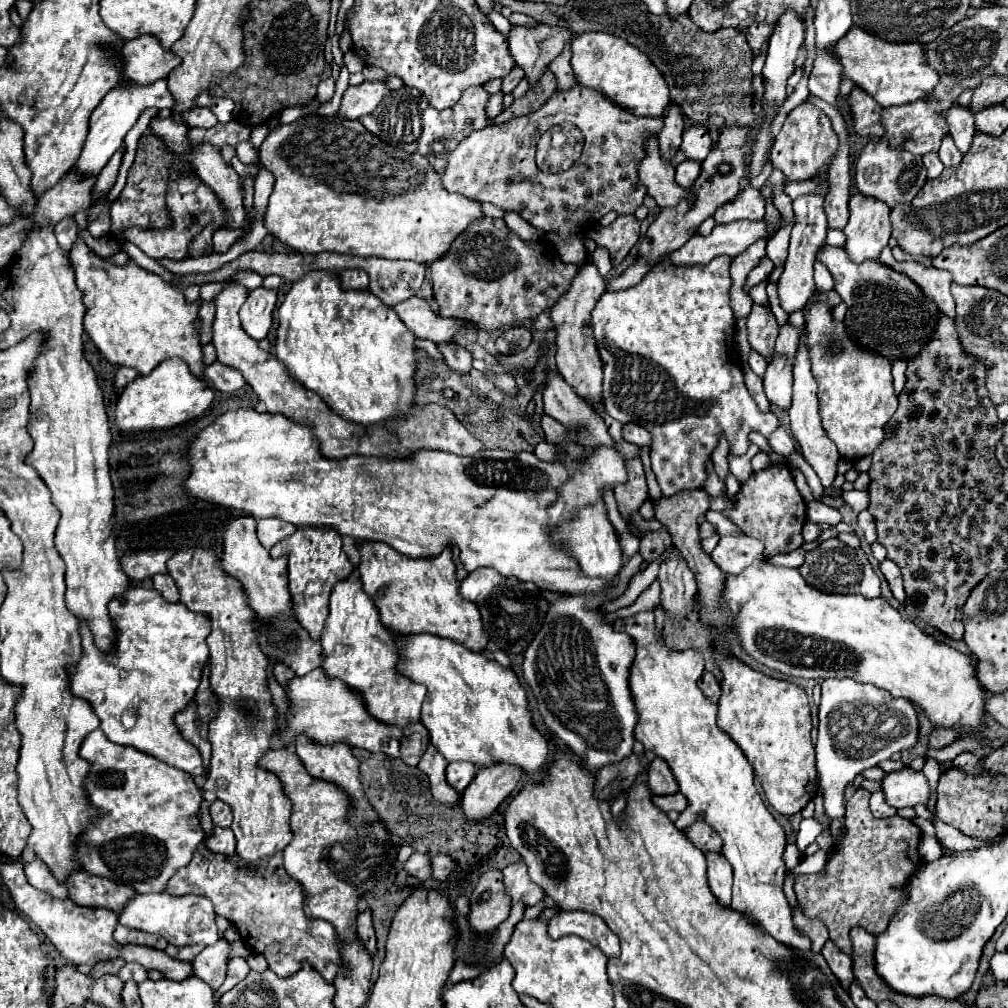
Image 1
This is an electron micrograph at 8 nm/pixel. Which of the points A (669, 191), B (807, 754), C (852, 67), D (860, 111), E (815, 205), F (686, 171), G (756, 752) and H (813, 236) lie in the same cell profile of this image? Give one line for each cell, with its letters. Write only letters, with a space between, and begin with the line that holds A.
A
B G
C
D
E H
F

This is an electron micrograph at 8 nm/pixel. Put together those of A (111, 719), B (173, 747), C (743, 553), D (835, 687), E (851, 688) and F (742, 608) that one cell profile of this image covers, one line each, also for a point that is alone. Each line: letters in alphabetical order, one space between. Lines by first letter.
A B
C
D E
F

